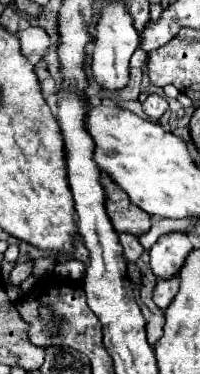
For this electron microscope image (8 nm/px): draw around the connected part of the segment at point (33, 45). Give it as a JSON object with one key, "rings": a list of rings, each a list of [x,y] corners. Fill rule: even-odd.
{"rings":[[[26,27],[26,29],[18,31],[18,39],[20,39],[24,55],[30,55],[30,53],[44,55],[46,47],[48,47],[48,41],[50,41],[46,31],[42,31],[38,27]]]}

